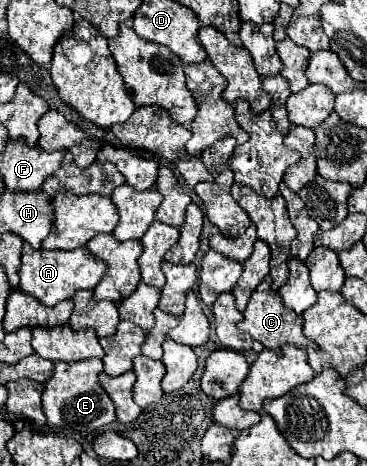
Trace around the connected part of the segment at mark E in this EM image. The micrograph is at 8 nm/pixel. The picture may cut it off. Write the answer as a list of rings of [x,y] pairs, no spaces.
[[[89,358],[79,362],[55,362],[51,380],[45,382],[43,390],[43,412],[49,426],[65,426],[77,432],[93,432],[101,426],[111,424],[115,416],[115,404],[99,384],[99,372],[103,370],[101,358]]]

